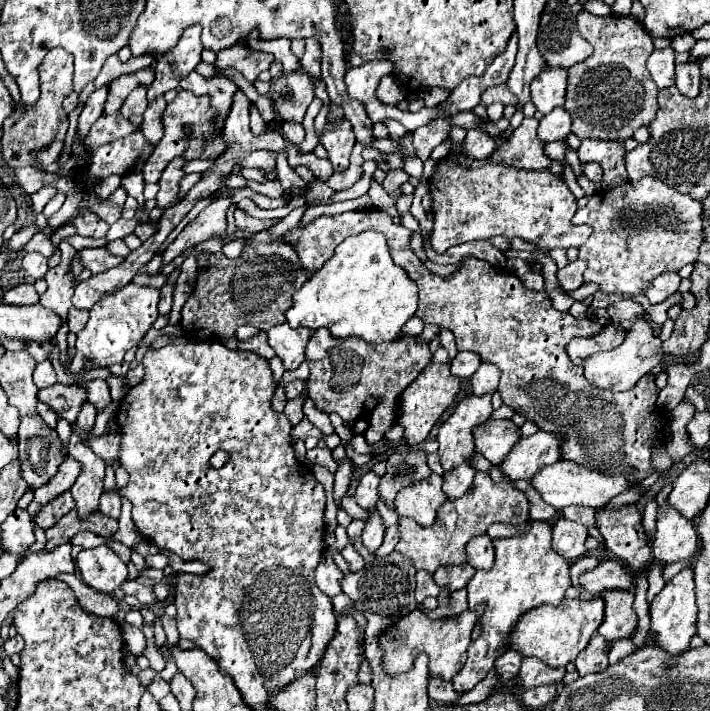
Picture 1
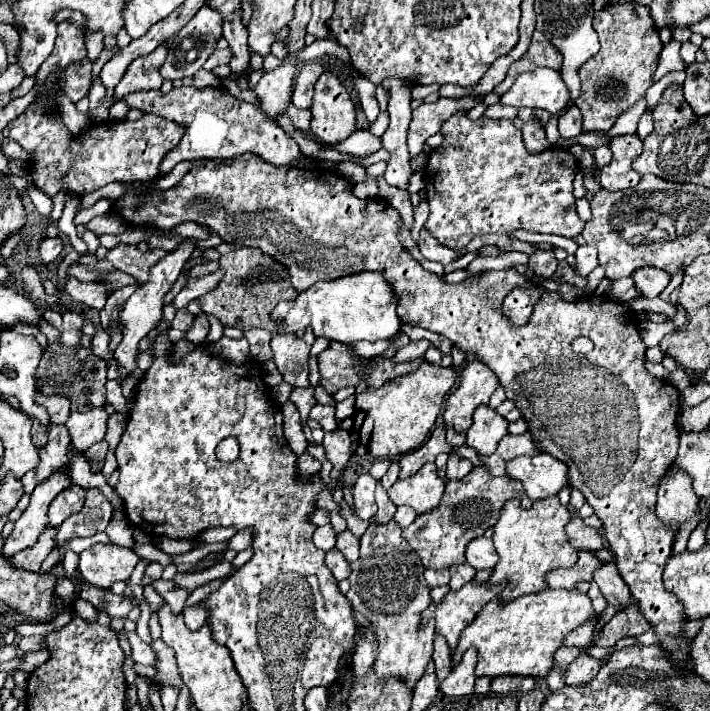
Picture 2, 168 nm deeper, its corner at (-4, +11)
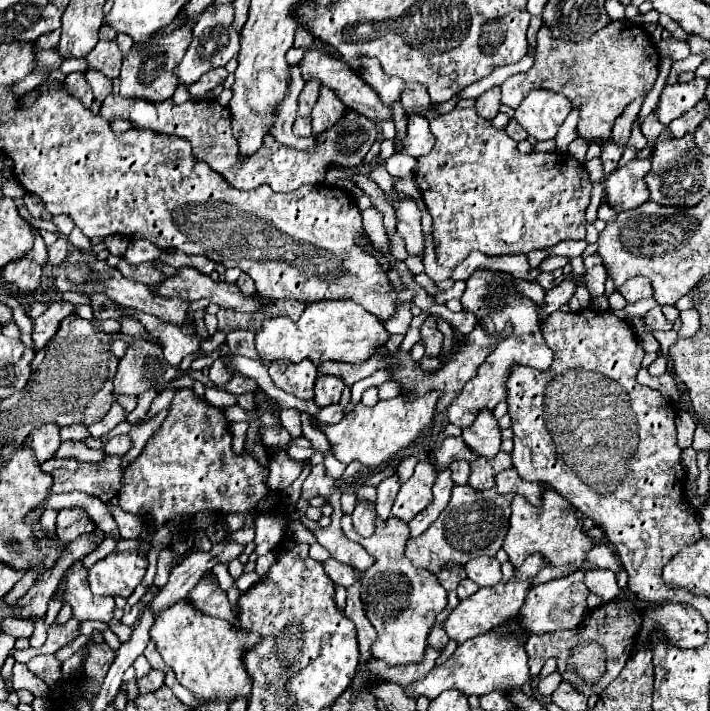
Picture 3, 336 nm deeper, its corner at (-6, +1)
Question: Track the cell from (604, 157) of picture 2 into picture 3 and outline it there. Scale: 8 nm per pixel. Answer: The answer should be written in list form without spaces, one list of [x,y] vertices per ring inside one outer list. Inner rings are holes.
[[[610,140],[610,142],[604,142],[604,144],[602,144],[600,160],[602,160],[602,166],[604,166],[604,172],[606,172],[606,174],[610,174],[610,172],[614,172],[614,170],[616,170],[616,166],[618,166],[618,160],[620,160],[622,152],[624,152],[624,146],[618,146],[614,140]]]

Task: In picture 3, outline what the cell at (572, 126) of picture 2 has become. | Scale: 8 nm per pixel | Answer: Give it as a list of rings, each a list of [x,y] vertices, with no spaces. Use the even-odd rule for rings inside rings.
[[[576,138],[570,146],[568,146],[568,154],[570,156],[574,156],[574,158],[578,158],[578,162],[586,162],[586,150],[588,150],[588,146],[590,146],[590,142],[586,142],[586,140],[582,140],[582,138]]]

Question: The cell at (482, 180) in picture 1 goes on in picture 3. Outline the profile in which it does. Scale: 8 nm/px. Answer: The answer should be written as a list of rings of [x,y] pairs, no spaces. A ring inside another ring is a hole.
[[[456,108],[430,120],[436,144],[430,154],[420,156],[414,168],[414,180],[422,192],[426,208],[434,220],[434,244],[438,264],[454,270],[472,250],[486,256],[528,254],[532,250],[556,246],[562,240],[584,240],[586,208],[590,204],[592,182],[578,160],[566,152],[520,154],[516,142],[480,118],[474,108]]]

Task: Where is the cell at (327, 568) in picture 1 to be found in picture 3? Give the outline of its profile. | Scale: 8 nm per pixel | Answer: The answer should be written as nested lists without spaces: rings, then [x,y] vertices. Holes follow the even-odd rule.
[[[328,558],[324,562],[324,570],[334,580],[334,584],[342,584],[344,588],[350,588],[354,584],[354,580],[356,580],[352,566],[346,566],[346,564],[342,564],[342,562],[334,560],[334,558]]]

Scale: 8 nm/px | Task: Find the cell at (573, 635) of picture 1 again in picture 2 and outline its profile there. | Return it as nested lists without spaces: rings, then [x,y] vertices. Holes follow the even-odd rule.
[[[542,590],[516,598],[508,604],[490,600],[474,618],[474,622],[462,632],[458,646],[452,654],[452,662],[458,664],[460,656],[470,648],[478,648],[476,676],[502,676],[520,674],[542,678],[554,664],[554,652],[564,644],[564,638],[590,618],[596,618],[588,594],[578,590]]]

